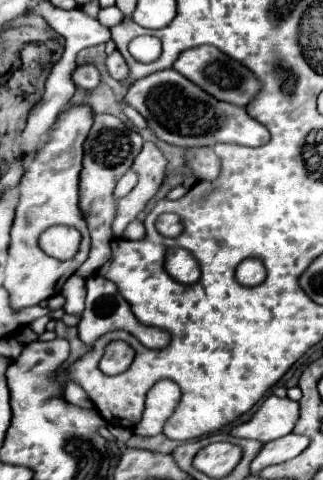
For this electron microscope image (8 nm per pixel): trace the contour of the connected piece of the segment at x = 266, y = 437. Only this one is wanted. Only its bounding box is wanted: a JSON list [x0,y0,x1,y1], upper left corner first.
[231,394,299,444]

